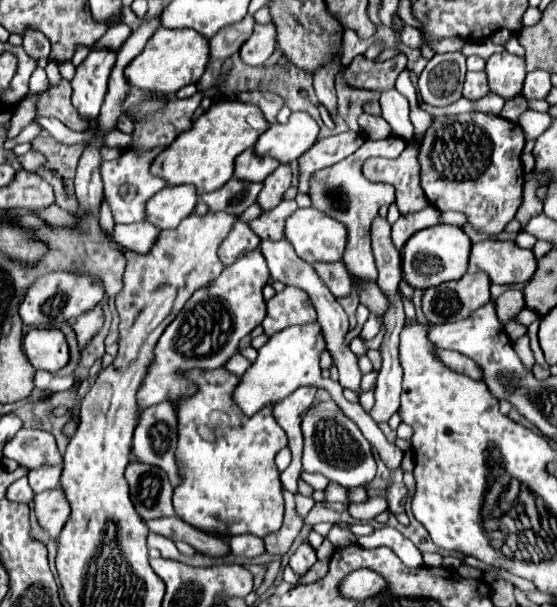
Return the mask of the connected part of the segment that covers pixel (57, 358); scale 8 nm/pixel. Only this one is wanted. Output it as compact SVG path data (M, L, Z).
M30 329L22 339L22 347L34 369L56 373L70 361L68 341L58 329Z

